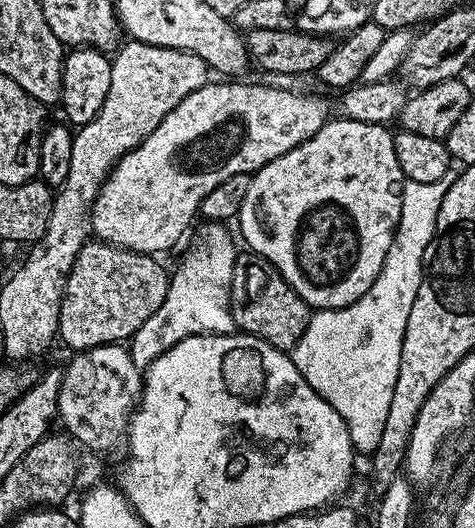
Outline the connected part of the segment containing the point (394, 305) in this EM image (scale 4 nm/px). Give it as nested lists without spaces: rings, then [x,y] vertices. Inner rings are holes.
[[[453,171],[444,174],[440,182],[412,182],[406,180],[402,185],[402,205],[400,206],[400,222],[394,231],[392,246],[384,258],[384,266],[372,282],[372,286],[356,302],[343,308],[322,308],[310,317],[304,334],[292,349],[292,359],[296,370],[302,377],[340,414],[348,428],[355,453],[372,454],[380,446],[380,434],[384,434],[384,422],[388,419],[388,406],[392,406],[392,390],[396,390],[396,370],[400,370],[400,346],[404,346],[404,330],[408,326],[408,314],[412,314],[412,302],[416,302],[416,290],[420,290],[422,281],[422,259],[424,250],[428,250],[428,242],[432,242],[432,234],[436,226],[436,214],[440,210],[440,202],[444,202],[444,194],[454,181]]]

